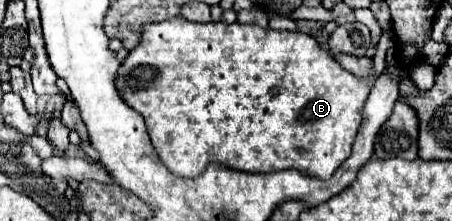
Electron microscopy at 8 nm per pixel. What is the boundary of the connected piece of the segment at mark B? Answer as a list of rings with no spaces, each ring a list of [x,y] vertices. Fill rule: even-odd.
[[[175,16],[175,18],[159,22],[159,24],[145,24],[143,26],[143,34],[141,34],[141,40],[139,40],[137,48],[133,48],[129,52],[129,56],[121,62],[121,66],[117,70],[117,78],[115,78],[117,92],[133,110],[137,110],[145,118],[153,148],[157,150],[161,162],[177,176],[197,176],[207,168],[207,164],[217,162],[225,168],[250,173],[271,173],[277,172],[277,170],[285,170],[285,168],[295,168],[305,176],[327,180],[349,158],[351,146],[355,142],[355,136],[357,136],[357,130],[359,130],[359,124],[361,124],[361,112],[363,112],[365,98],[369,96],[373,80],[376,80],[377,76],[386,67],[386,51],[396,44],[392,30],[383,32],[373,58],[373,78],[361,80],[361,78],[353,76],[351,72],[347,72],[345,68],[341,68],[341,64],[325,48],[321,48],[313,36],[309,36],[305,32],[281,32],[281,30],[261,28],[261,26],[255,26],[255,24],[247,26],[247,24],[239,24],[239,22],[235,22],[235,24],[223,24],[223,22],[197,24],[197,22],[189,22],[181,16]]]

